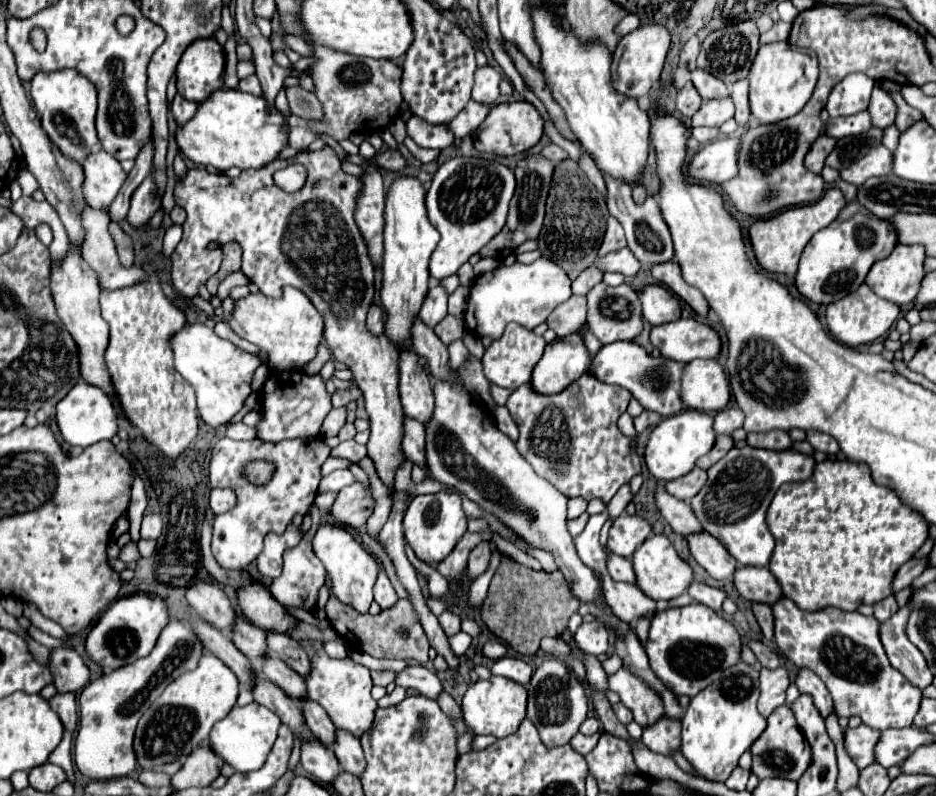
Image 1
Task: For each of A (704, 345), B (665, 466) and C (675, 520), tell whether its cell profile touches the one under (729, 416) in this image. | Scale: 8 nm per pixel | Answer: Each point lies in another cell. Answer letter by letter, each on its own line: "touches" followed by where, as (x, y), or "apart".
A: apart
B: touches (713, 424)
C: apart

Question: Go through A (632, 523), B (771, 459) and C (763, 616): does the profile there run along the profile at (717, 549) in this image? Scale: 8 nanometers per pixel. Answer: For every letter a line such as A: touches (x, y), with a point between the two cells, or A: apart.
A: apart
B: touches (723, 545)
C: apart

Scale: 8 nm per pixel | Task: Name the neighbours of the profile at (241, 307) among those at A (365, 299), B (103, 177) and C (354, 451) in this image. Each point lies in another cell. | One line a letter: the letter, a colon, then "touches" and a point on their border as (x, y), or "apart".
A: touches (306, 296)
B: apart
C: apart

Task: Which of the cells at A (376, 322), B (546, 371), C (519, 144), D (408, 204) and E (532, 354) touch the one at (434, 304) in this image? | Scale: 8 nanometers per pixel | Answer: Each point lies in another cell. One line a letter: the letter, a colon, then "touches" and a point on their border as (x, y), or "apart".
A: apart
B: apart
C: apart
D: touches (423, 297)
E: apart

